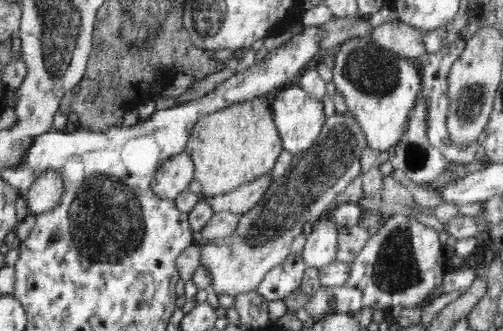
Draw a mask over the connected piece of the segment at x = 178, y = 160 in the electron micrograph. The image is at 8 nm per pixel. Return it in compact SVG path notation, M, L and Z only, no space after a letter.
M187 152L166 159L155 172L152 188L158 197L175 200L195 179L195 162Z

